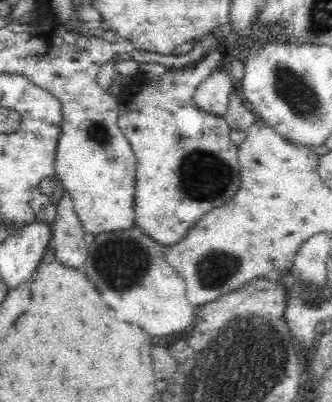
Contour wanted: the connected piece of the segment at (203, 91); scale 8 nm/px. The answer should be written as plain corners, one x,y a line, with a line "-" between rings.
225,60
198,85
193,99
200,110
225,116
230,92
236,88
236,83
228,70
228,62

